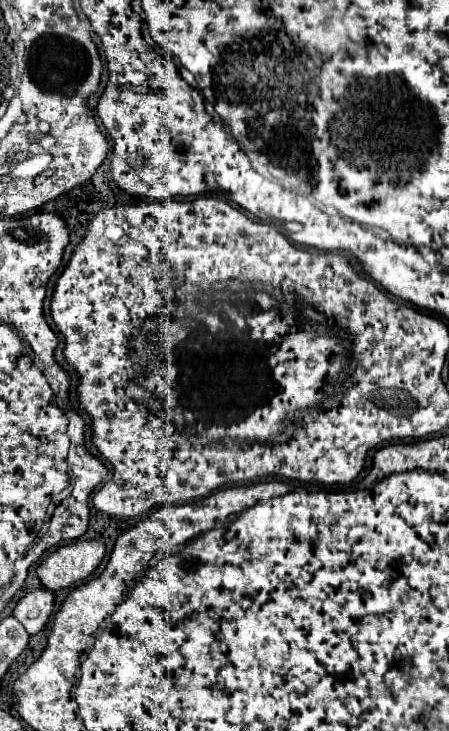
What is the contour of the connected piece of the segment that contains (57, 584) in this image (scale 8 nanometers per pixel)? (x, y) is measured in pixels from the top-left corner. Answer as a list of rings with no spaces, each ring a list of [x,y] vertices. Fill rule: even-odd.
[[[74,541],[52,551],[36,571],[46,589],[58,591],[86,579],[100,565],[102,557],[102,541]]]

